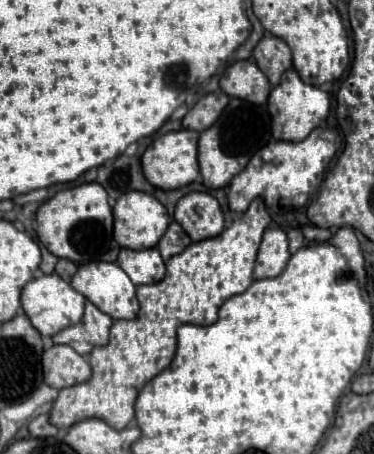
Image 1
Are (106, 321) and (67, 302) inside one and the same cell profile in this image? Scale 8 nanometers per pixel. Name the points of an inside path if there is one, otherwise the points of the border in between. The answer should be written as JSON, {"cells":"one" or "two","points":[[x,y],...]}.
{"cells":"two","points":[[50,338],[59,333],[59,331],[71,325],[76,325],[81,321],[84,315],[86,300]]}

